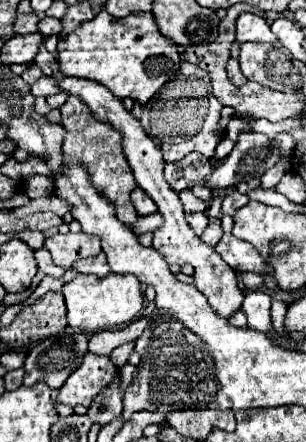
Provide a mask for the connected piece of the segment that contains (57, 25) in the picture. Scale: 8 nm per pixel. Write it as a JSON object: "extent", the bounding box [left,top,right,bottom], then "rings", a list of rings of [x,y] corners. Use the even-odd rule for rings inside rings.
{"extent":[38,17,62,35],"rings":[[[44,17],[38,23],[38,29],[42,31],[42,35],[58,35],[62,31],[62,21],[60,19],[52,19],[52,17]]]}

